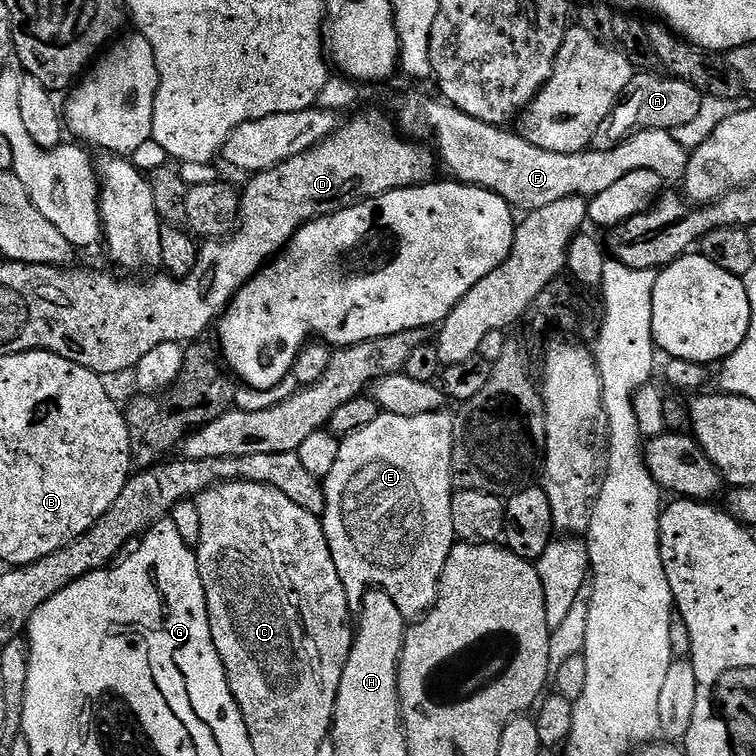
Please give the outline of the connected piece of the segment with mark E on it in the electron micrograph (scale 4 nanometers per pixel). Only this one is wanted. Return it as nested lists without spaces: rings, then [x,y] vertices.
[[[441,410],[417,416],[384,412],[370,426],[343,437],[338,458],[330,474],[323,477],[326,507],[322,517],[324,533],[338,566],[338,578],[346,590],[349,605],[358,606],[369,590],[379,590],[394,598],[405,621],[423,617],[436,604],[442,570],[458,542],[450,506],[454,495],[452,479],[453,417]]]

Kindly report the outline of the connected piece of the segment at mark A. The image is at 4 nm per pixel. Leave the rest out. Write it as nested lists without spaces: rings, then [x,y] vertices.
[[[640,70],[633,75],[628,91],[624,93],[616,109],[612,111],[611,119],[620,120],[620,136],[631,137],[633,134],[662,130],[673,132],[678,126],[686,126],[702,110],[704,93],[700,92],[690,82],[675,80],[673,76],[659,74],[652,70]]]

